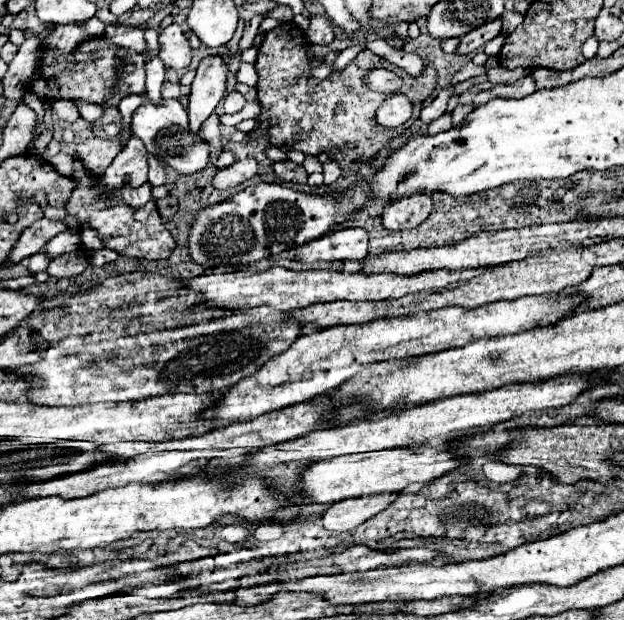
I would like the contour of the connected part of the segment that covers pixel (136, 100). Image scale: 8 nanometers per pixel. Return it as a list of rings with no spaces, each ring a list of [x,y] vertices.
[[[133,94],[123,98],[120,101],[118,104],[118,109],[122,116],[122,124],[124,125],[123,127],[130,125],[134,111],[142,104],[146,96],[146,94]]]

